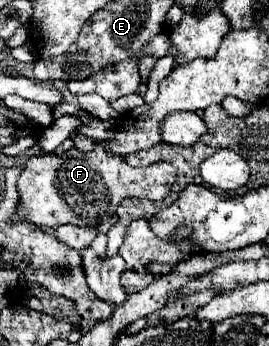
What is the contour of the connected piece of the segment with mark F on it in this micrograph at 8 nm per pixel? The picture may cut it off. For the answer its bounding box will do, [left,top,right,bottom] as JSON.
[16,144,176,230]

